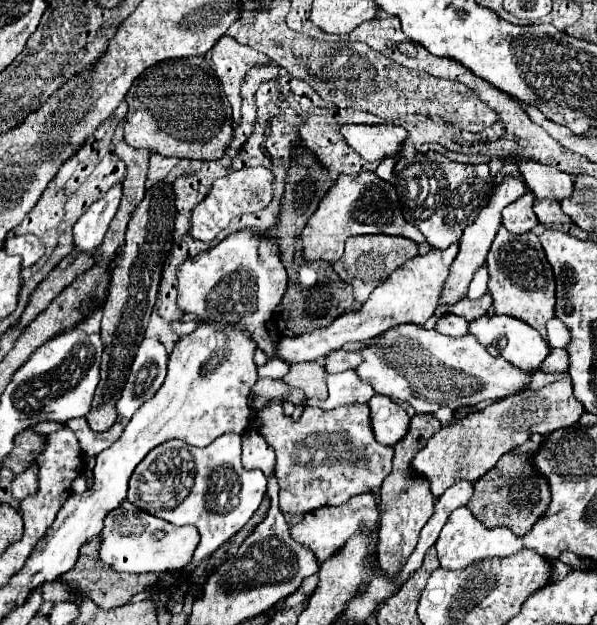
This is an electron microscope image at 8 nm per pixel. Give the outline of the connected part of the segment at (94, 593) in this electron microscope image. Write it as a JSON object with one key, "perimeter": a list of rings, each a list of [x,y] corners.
{"perimeter":[[[94,537],[92,541],[88,541],[84,547],[82,547],[82,553],[78,557],[78,563],[74,565],[74,569],[70,569],[70,573],[66,573],[66,577],[62,579],[66,585],[68,585],[68,591],[72,593],[74,589],[78,589],[80,593],[86,593],[96,605],[100,605],[102,609],[114,609],[114,607],[120,607],[120,605],[126,605],[136,593],[140,591],[146,591],[146,589],[152,589],[156,583],[158,583],[158,577],[154,573],[118,573],[114,569],[110,569],[110,565],[104,565],[98,551],[100,551],[100,545],[102,541],[98,537]]]}

